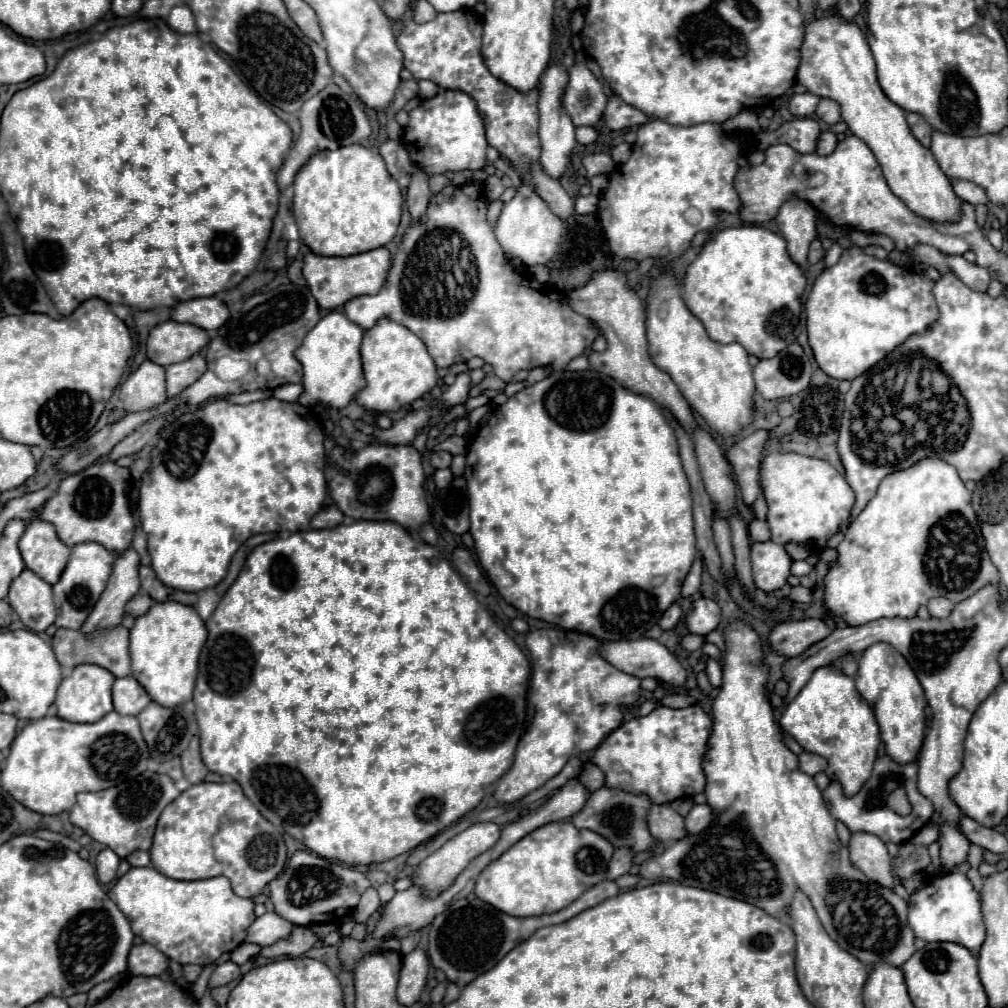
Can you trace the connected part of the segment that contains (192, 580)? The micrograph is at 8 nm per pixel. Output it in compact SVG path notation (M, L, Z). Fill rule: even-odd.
M268 398L262 402L252 402L246 406L240 404L230 404L226 400L210 400L208 404L200 406L194 412L184 412L180 414L170 428L166 428L162 432L162 436L158 438L158 444L154 446L152 454L150 454L150 470L142 476L142 486L140 486L140 502L138 502L138 510L140 510L140 522L142 528L148 536L148 554L152 558L152 568L158 576L158 580L168 586L168 588L176 588L176 590L184 590L184 592L200 592L206 588L214 588L218 582L222 582L222 578L228 572L228 564L230 558L234 556L234 552L240 548L240 544L250 538L252 534L262 534L262 532L296 532L296 530L306 530L310 526L312 516L320 510L322 500L326 496L326 478L324 478L324 434L318 426L318 422L314 420L312 412L308 408L304 408L298 402L282 402L276 398Z

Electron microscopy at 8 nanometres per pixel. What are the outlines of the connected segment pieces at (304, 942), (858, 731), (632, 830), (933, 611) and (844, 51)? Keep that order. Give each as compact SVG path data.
M296 926L288 938L278 940L272 946L266 946L260 950L264 958L276 958L276 956L302 956L306 954L320 938L312 932L308 926Z
M834 666L818 668L800 694L786 706L780 716L780 726L788 732L806 752L820 754L828 760L826 774L830 780L838 778L846 794L856 794L870 770L880 746L880 730L868 702L858 694L854 680Z
M602 786L600 790L592 792L584 808L572 816L572 824L602 834L606 840L614 844L614 848L630 846L634 852L644 852L652 848L652 844L656 842L646 826L646 810L650 808L650 804L652 802L646 796L634 796L624 790L612 790Z
M932 598L928 602L928 612L934 618L946 618L952 608L954 608L954 602L948 598Z
M832 8L830 12L816 12L816 18L812 22L806 24L806 34L804 34L804 42L800 48L802 60L798 66L798 74L796 80L806 86L808 92L820 96L820 98L832 98L840 104L842 108L842 120L848 124L850 132L854 136L858 136L876 156L878 164L882 166L884 178L890 186L890 190L906 202L906 206L916 212L922 218L930 218L934 222L950 222L950 220L958 220L960 218L960 204L962 200L954 194L950 180L946 178L946 174L940 170L936 158L932 156L932 152L928 148L924 148L914 134L908 128L906 122L906 110L900 108L898 104L894 104L880 88L878 80L876 80L876 64L870 52L870 46L864 38L864 32L860 30L860 26L852 20L844 20L840 16L840 12L836 8Z

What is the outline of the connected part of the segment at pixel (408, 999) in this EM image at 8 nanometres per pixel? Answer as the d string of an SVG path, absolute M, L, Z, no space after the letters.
M416 948L404 956L404 964L400 970L400 980L398 980L398 1002L400 1004L412 1006L420 998L426 986L428 970L430 970L430 960L424 950Z

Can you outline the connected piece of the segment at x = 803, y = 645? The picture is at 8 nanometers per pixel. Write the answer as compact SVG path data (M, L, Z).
M808 618L808 620L790 620L790 622L780 622L774 626L770 634L770 646L788 658L802 654L806 648L812 644L824 640L826 636L832 634L832 628L826 626L824 620L818 618Z

